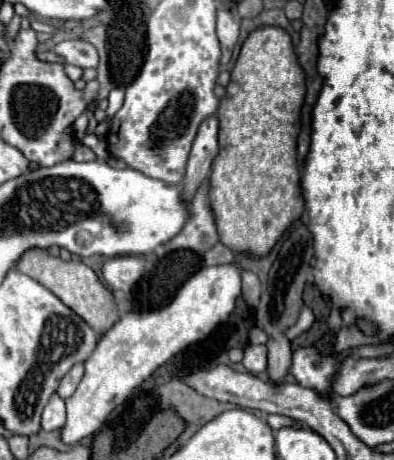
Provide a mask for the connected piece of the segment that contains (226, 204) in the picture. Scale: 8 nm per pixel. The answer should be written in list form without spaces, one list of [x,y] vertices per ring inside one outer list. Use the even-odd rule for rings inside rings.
[[[261,26],[243,42],[241,54],[231,70],[227,96],[221,98],[219,118],[219,154],[213,162],[209,200],[215,212],[219,240],[233,252],[251,252],[265,256],[279,236],[303,212],[301,174],[297,168],[297,136],[301,130],[301,106],[305,98],[305,74],[293,50],[291,36],[279,26]]]

